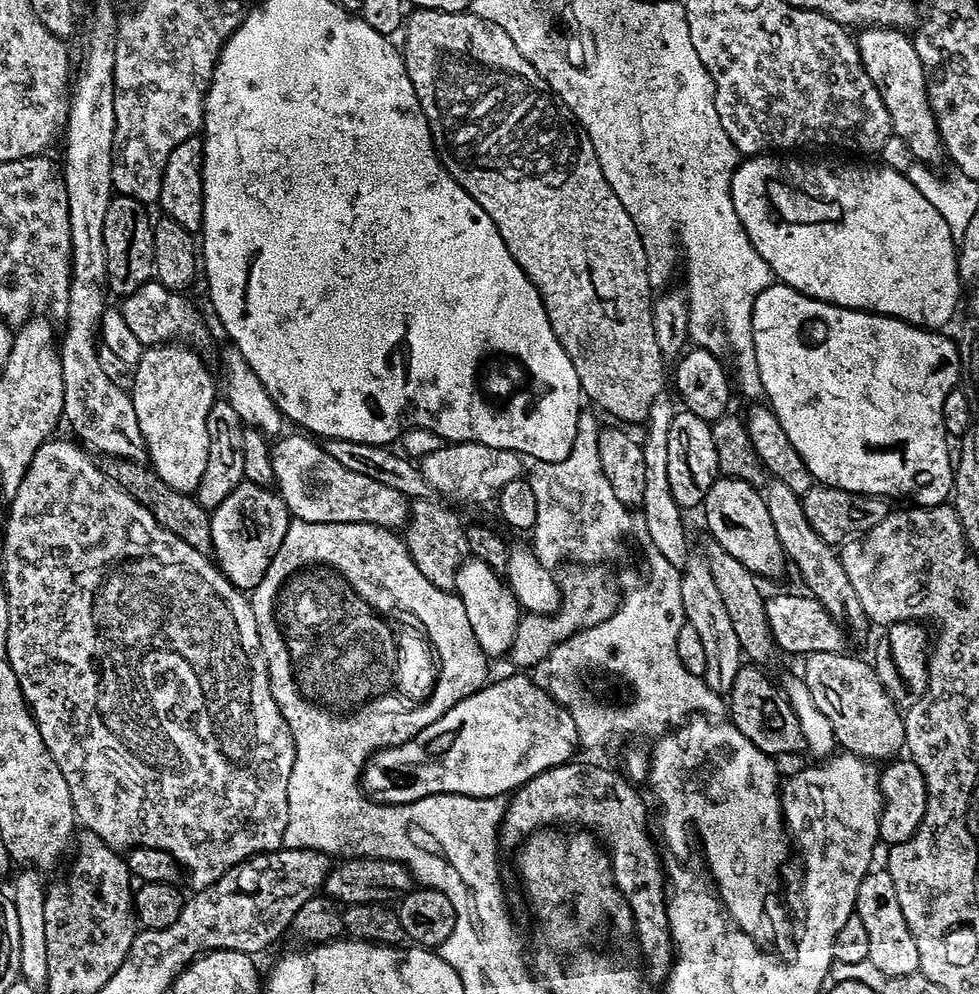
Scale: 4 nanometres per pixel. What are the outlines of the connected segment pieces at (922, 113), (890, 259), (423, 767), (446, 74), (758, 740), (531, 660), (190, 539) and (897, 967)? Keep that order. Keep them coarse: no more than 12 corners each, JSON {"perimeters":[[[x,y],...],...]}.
{"perimeters":[[[868,26],[854,40],[913,161],[942,160],[915,43]],[[737,163],[779,283],[943,329],[946,218],[883,166]],[[531,680],[462,698],[360,773],[384,804],[503,797],[567,764],[574,718]],[[471,10],[402,55],[440,165],[581,393],[664,391],[642,238],[580,123]],[[752,678],[726,693],[734,727],[766,755],[805,751],[781,689]],[[600,572],[564,576],[564,612],[521,615],[510,657],[532,670],[621,603]],[[144,462],[98,467],[167,532],[211,553],[209,509]],[[869,870],[854,913],[884,978],[920,971],[918,946],[886,870]]]}

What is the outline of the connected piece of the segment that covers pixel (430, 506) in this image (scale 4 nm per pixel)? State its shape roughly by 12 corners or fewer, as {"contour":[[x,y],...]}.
{"contour":[[435,499],[412,500],[402,541],[443,592],[469,555],[465,525]]}

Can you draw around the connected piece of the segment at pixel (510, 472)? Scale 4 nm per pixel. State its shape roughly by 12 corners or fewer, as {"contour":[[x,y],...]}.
{"contour":[[444,442],[418,460],[445,501],[495,501],[521,479],[519,452]]}

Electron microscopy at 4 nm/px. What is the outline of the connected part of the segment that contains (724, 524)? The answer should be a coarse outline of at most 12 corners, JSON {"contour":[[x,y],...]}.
{"contour":[[717,478],[702,496],[711,539],[757,577],[786,557],[763,495]]}

